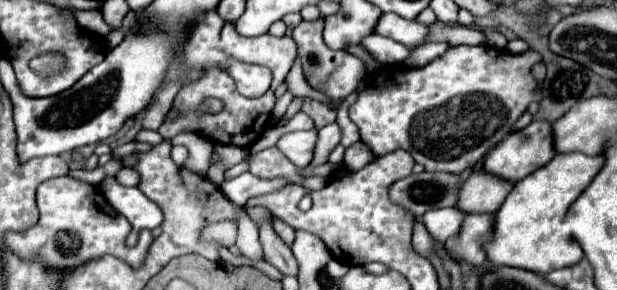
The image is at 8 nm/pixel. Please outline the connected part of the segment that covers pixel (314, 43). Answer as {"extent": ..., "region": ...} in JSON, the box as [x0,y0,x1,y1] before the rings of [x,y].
{"extent":[292,18,366,108],"region":[[[318,18],[318,20],[312,20],[312,22],[306,22],[302,20],[294,30],[292,30],[292,38],[296,40],[296,44],[300,46],[300,56],[302,56],[302,68],[306,70],[308,74],[308,84],[316,90],[322,90],[326,92],[334,104],[330,104],[330,108],[338,108],[340,102],[350,96],[352,92],[358,90],[362,78],[366,76],[366,68],[362,64],[362,60],[358,60],[356,56],[344,52],[344,50],[332,50],[324,44],[322,40],[322,28],[324,28],[324,20]]]}

